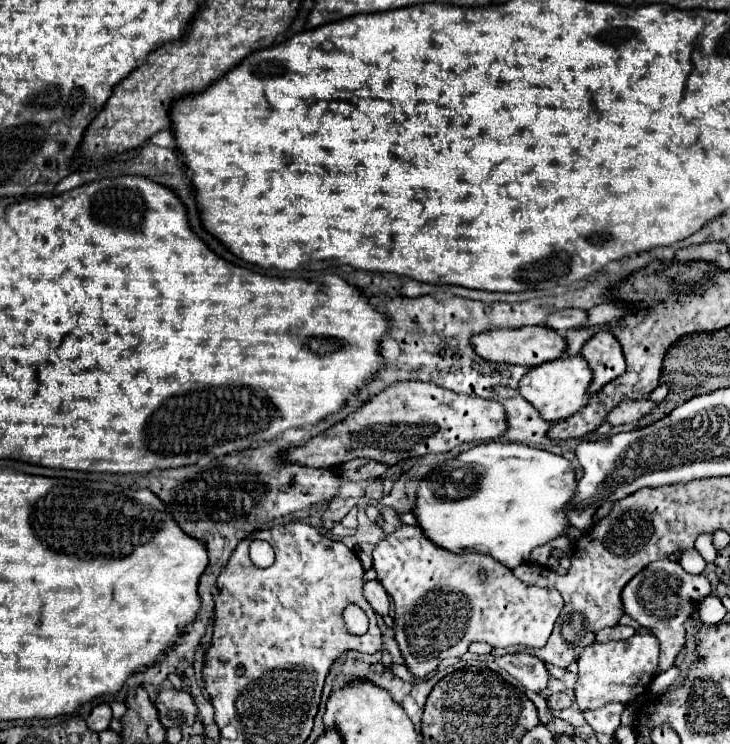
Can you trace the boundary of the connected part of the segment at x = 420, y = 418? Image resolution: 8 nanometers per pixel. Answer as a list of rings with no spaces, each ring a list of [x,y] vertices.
[[[399,382],[363,404],[347,420],[335,424],[307,444],[291,448],[287,458],[301,466],[335,468],[355,458],[399,464],[423,454],[443,454],[463,442],[493,440],[507,428],[505,410],[493,400],[453,394],[431,382]]]

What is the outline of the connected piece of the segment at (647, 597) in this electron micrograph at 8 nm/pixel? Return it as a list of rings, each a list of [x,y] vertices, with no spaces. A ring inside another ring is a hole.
[[[657,560],[643,568],[625,588],[621,594],[625,614],[645,626],[659,642],[661,642],[661,658],[659,658],[659,672],[669,670],[675,664],[677,654],[685,648],[685,624],[695,612],[699,600],[711,594],[709,580],[699,574],[693,576],[681,568],[679,562],[673,560]]]

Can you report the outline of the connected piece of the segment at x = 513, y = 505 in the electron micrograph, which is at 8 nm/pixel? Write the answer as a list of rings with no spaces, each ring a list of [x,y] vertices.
[[[481,442],[479,446],[461,452],[455,460],[451,460],[443,468],[437,468],[429,478],[421,482],[417,490],[417,508],[413,514],[417,516],[423,532],[437,546],[443,546],[457,554],[489,554],[507,568],[515,568],[529,560],[533,548],[567,534],[567,530],[571,528],[567,510],[577,492],[575,486],[575,468],[561,454],[517,442]]]

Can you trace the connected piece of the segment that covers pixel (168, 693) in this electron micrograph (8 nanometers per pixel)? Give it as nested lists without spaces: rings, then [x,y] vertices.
[[[161,690],[155,706],[159,710],[159,720],[165,728],[193,726],[197,722],[197,702],[191,694],[183,690]]]

